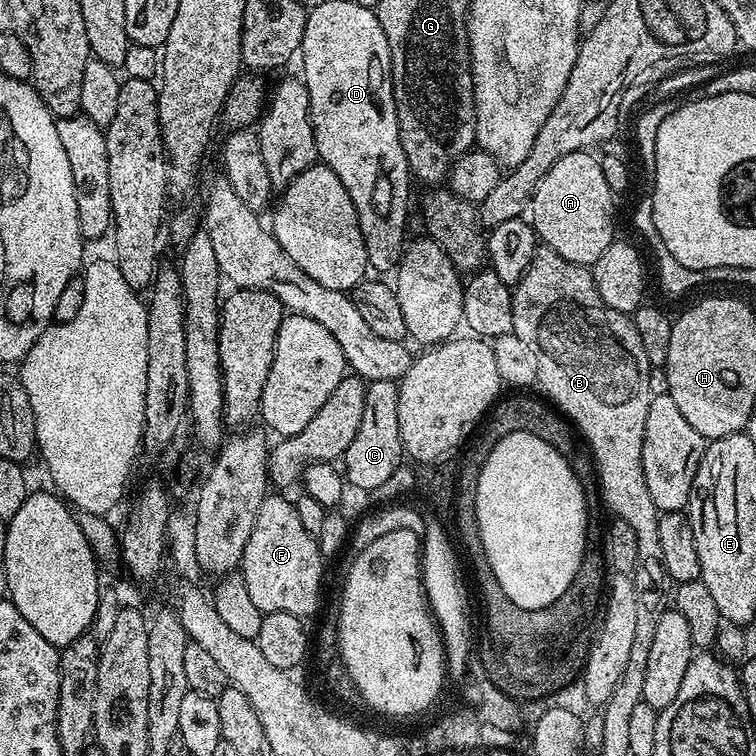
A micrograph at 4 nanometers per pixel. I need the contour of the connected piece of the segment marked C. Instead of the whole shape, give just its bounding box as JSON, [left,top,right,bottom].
[342,380,402,492]

